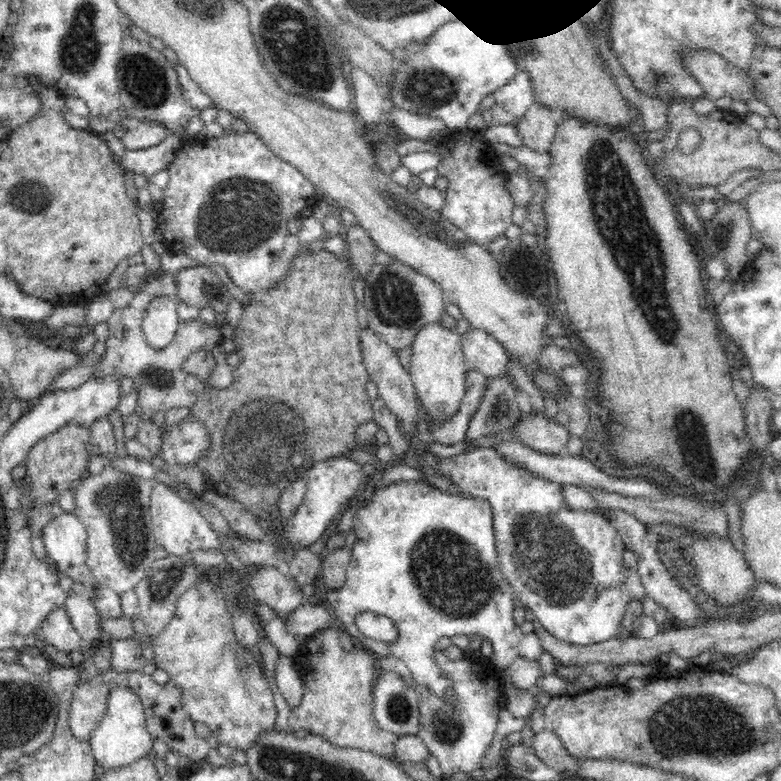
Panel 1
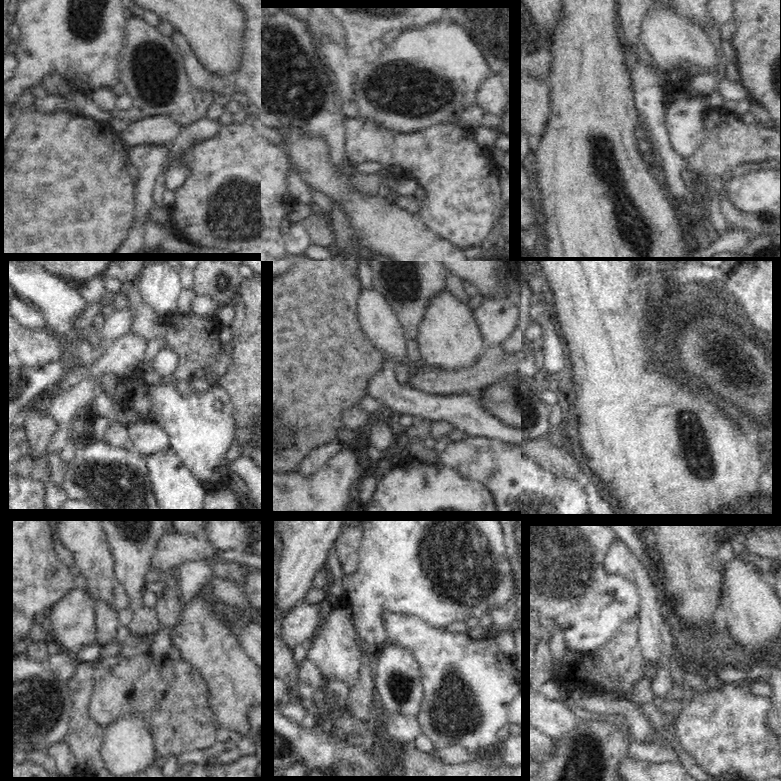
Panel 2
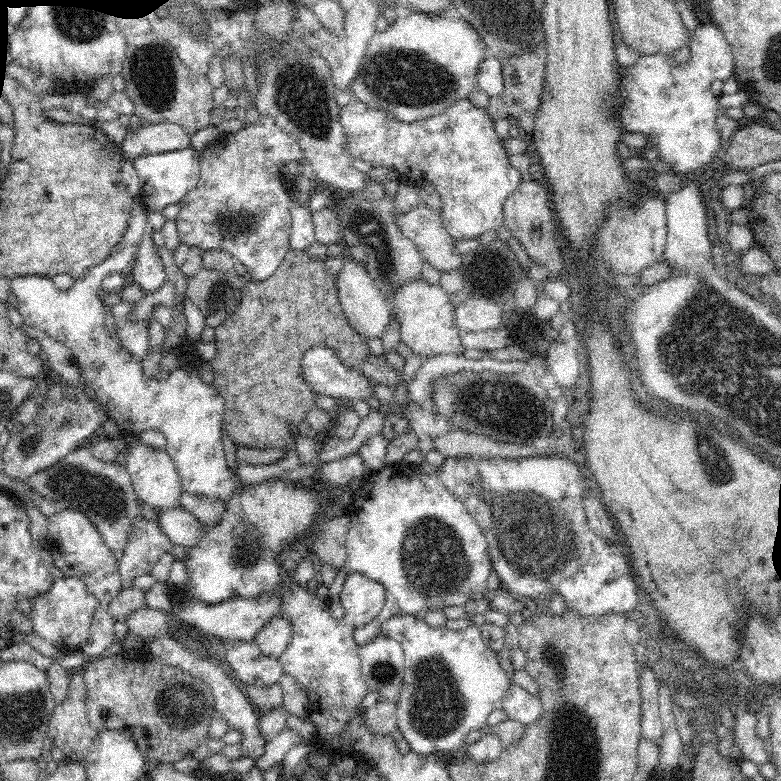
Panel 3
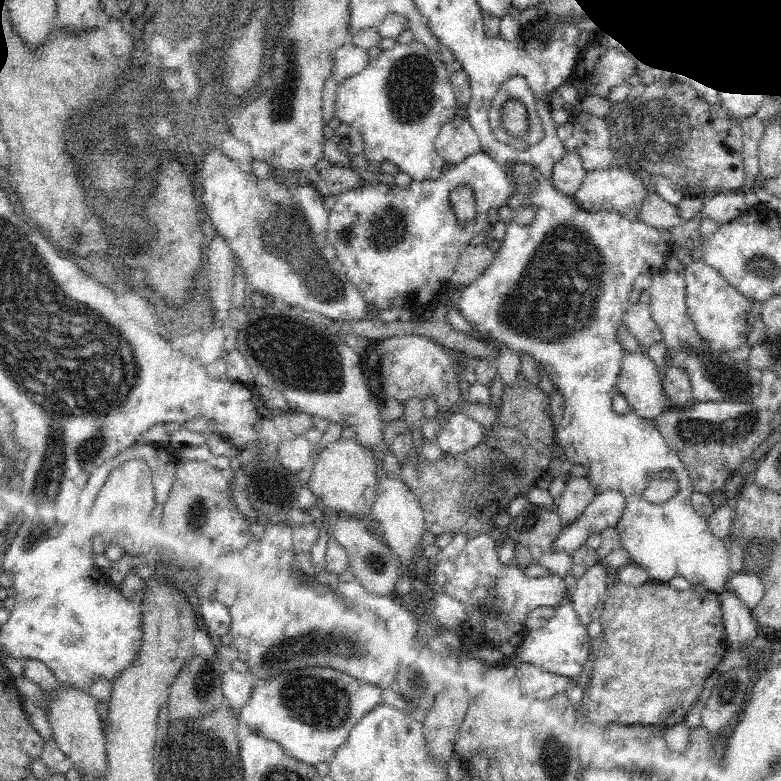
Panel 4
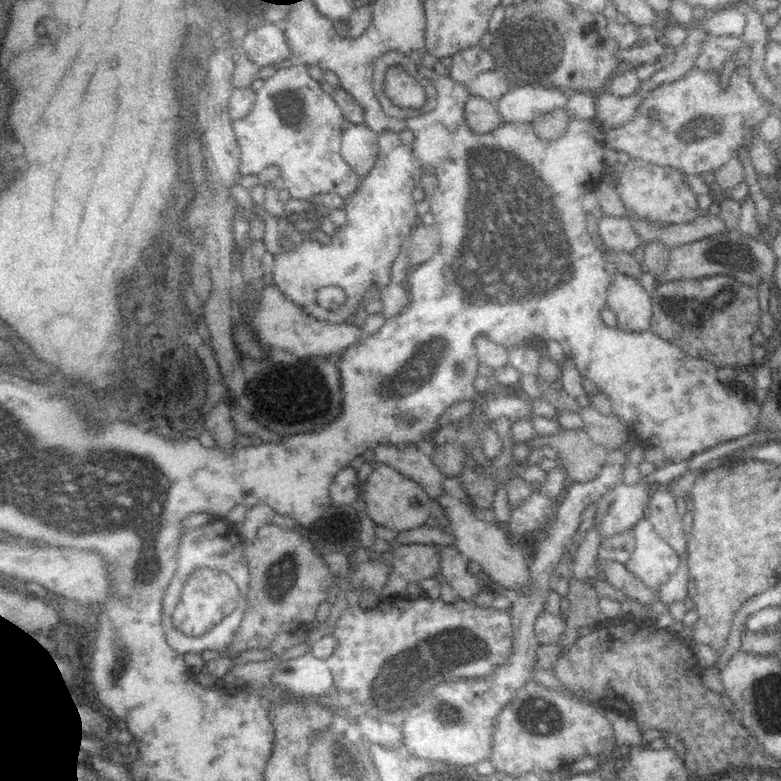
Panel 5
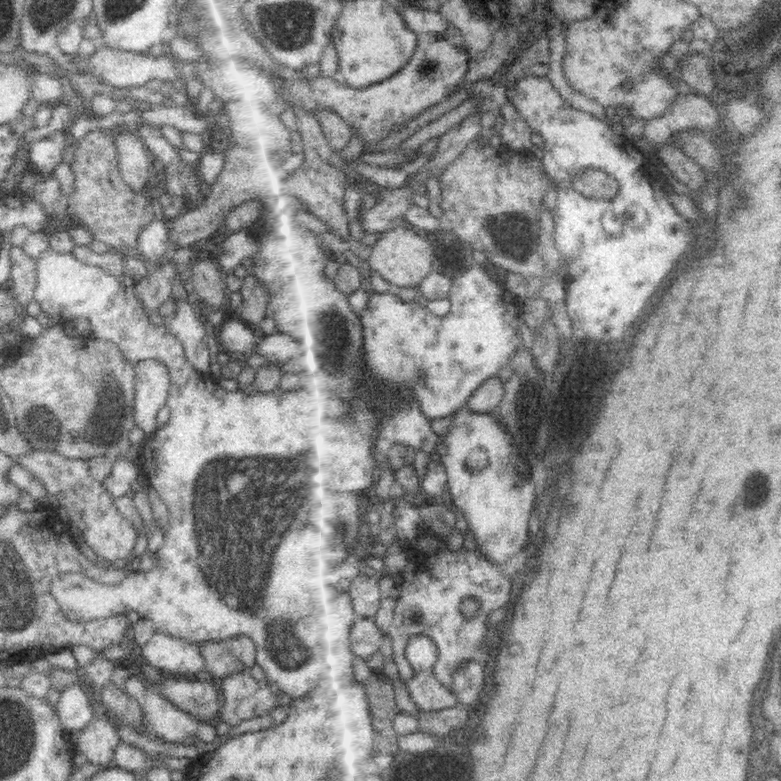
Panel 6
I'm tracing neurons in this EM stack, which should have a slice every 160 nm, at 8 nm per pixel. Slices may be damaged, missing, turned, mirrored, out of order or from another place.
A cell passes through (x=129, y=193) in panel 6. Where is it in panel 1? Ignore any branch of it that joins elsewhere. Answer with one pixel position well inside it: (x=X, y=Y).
(x=51, y=209)

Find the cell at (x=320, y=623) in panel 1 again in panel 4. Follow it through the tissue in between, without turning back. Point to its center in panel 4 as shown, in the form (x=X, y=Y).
(x=568, y=176)

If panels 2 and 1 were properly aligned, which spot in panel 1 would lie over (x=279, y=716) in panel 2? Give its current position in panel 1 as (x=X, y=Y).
(x=266, y=721)

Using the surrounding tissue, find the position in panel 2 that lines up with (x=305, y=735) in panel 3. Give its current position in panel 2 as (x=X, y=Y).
(x=318, y=730)

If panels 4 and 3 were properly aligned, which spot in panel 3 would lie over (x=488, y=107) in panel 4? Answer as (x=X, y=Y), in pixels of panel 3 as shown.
(x=354, y=688)

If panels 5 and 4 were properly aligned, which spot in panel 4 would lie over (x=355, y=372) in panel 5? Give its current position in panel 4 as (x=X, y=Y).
(x=360, y=358)

